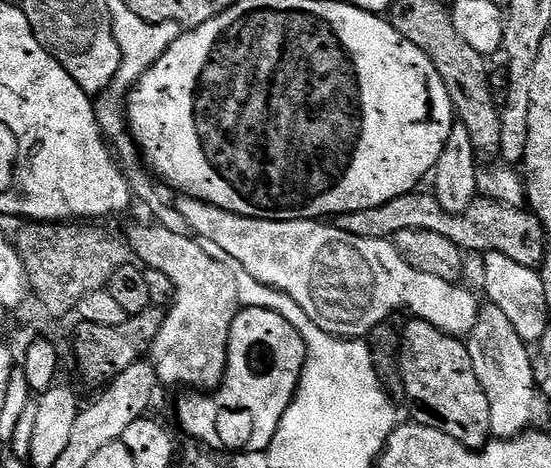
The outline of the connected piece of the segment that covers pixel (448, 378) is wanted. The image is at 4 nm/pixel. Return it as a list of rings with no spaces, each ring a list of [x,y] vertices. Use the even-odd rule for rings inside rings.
[[[413,319],[405,326],[405,334],[401,340],[401,378],[405,384],[405,397],[413,408],[412,420],[418,425],[435,427],[443,431],[443,435],[451,435],[468,449],[483,449],[491,440],[491,407],[487,407],[487,395],[483,395],[483,387],[479,387],[479,375],[475,375],[475,367],[471,367],[469,346],[460,337],[439,331],[430,321]]]

